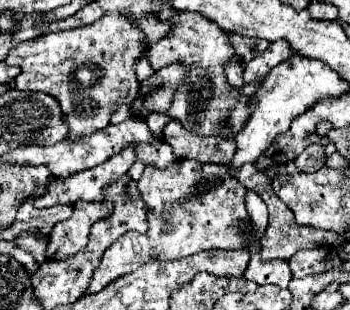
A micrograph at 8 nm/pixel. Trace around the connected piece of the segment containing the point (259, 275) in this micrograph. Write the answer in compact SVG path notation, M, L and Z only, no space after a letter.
M259 243L249 247L251 249L251 261L247 265L245 271L245 279L255 281L257 285L265 285L265 283L273 283L279 285L281 289L287 289L289 281L291 281L291 269L287 261L261 261L259 259Z

